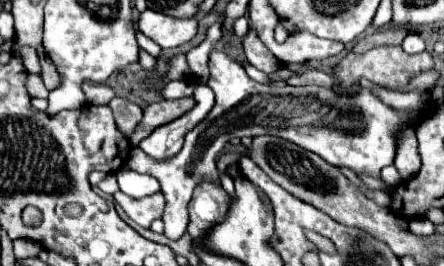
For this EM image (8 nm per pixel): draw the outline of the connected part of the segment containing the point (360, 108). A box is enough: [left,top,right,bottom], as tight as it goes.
[127,52,409,240]

